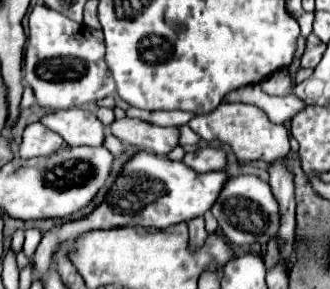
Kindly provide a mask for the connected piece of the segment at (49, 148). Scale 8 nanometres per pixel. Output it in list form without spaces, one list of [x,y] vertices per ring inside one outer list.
[[[31,123],[23,131],[23,141],[19,145],[21,157],[43,157],[49,153],[55,153],[63,145],[63,139],[53,133],[51,129],[43,127],[43,123]]]

